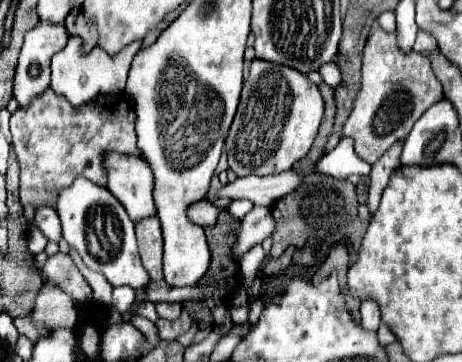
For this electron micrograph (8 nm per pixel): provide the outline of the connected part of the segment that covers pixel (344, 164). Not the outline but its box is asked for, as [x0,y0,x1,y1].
[313,140,371,178]

